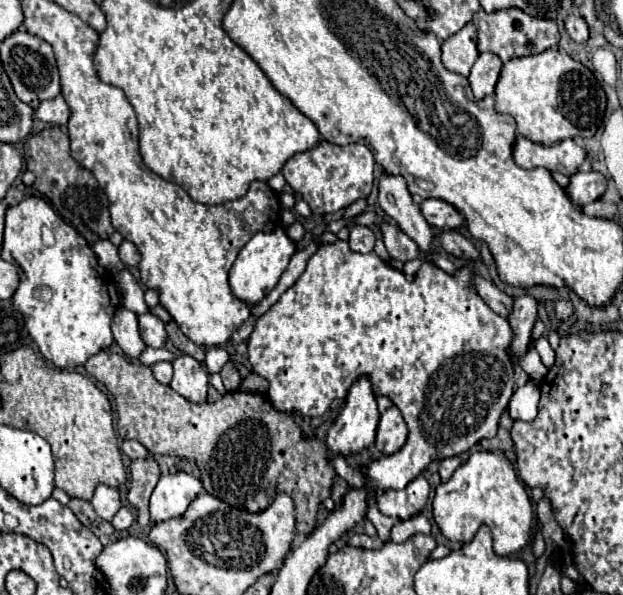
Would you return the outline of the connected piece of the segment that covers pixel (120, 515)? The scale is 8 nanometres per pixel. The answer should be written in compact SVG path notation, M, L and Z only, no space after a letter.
M120 507L118 513L116 513L114 519L112 519L112 527L114 527L116 531L124 531L124 529L128 529L128 527L132 525L132 521L134 521L134 517L132 517L130 509L128 509L128 507Z

